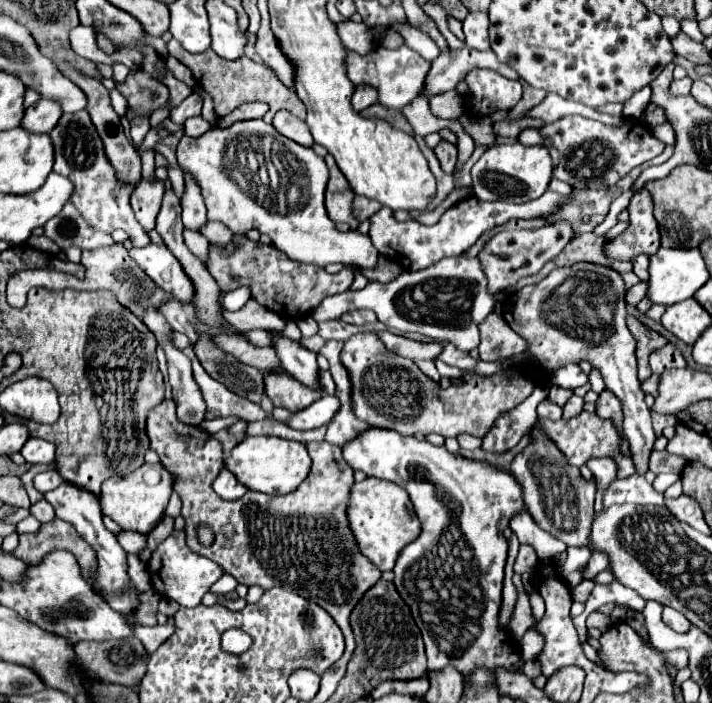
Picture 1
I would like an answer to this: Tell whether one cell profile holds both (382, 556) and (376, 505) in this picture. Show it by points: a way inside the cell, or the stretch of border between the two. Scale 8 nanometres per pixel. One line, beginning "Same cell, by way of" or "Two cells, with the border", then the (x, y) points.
Same cell, by way of (381, 548)

